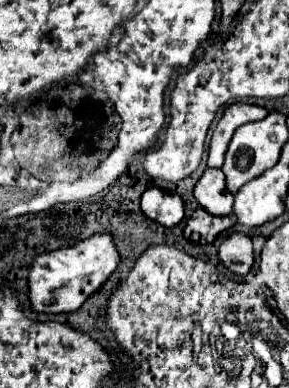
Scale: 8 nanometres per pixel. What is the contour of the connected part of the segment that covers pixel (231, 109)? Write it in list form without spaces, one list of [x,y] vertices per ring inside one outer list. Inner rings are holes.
[[[244,102],[230,104],[224,110],[224,116],[220,118],[220,122],[212,134],[210,152],[208,152],[208,168],[220,168],[224,164],[224,154],[226,154],[228,142],[238,126],[242,126],[246,122],[262,120],[266,114],[268,112],[256,104],[244,104]]]

